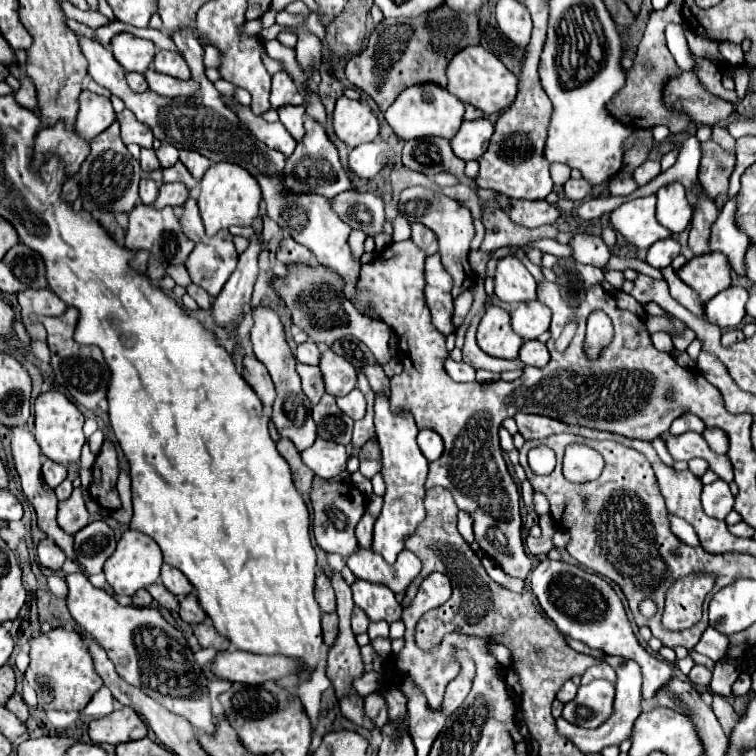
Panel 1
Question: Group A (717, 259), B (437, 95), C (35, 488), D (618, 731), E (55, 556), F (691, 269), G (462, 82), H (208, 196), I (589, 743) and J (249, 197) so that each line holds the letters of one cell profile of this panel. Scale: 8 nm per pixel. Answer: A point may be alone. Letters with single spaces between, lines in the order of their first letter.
A F
B
C
D I
E
G
H J

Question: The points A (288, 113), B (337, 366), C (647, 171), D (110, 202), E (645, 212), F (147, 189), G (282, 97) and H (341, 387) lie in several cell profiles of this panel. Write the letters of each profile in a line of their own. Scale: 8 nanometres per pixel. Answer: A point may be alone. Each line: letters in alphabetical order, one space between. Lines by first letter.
A
B H
C
D
E
F
G

